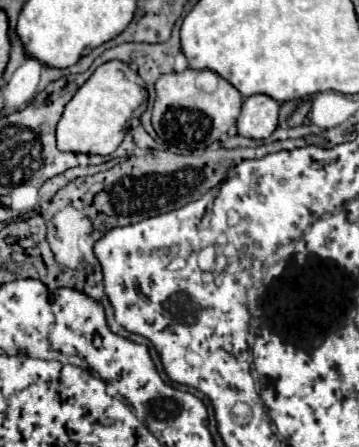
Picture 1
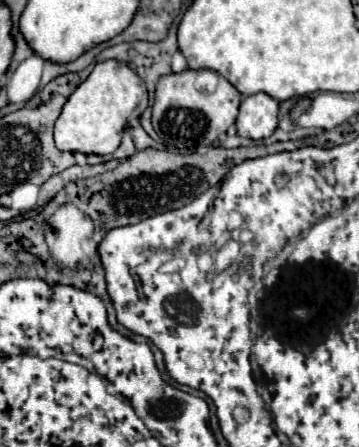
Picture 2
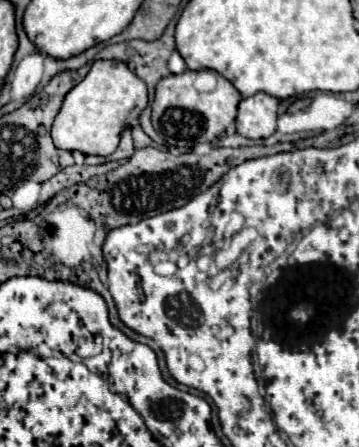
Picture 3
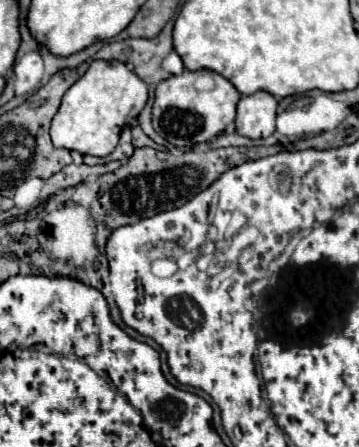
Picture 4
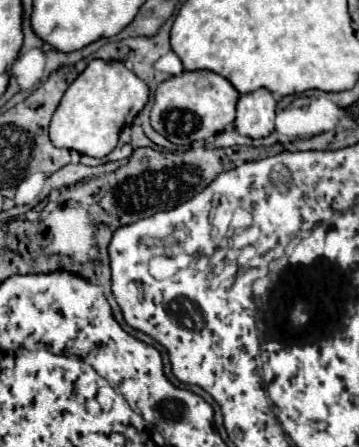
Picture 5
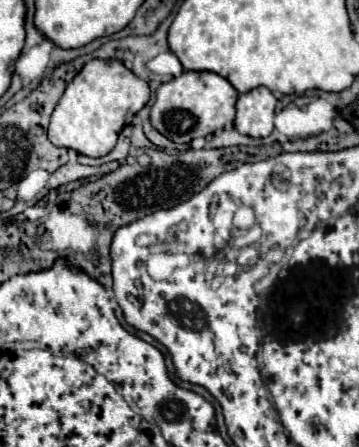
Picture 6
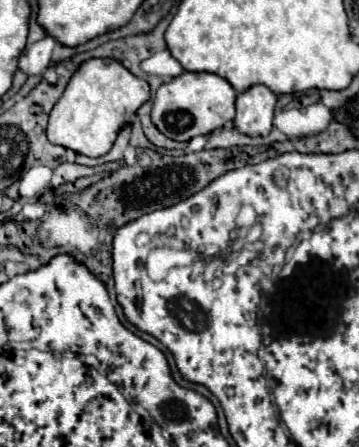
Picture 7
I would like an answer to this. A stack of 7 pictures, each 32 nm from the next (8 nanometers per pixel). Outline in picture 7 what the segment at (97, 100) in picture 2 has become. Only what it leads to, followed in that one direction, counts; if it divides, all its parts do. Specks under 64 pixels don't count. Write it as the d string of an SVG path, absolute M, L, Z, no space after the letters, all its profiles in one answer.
M92 58L78 68L62 98L56 102L46 130L48 140L74 150L76 154L92 158L104 156L112 148L118 132L126 126L126 116L134 114L148 98L150 88L146 80L134 76L118 60Z

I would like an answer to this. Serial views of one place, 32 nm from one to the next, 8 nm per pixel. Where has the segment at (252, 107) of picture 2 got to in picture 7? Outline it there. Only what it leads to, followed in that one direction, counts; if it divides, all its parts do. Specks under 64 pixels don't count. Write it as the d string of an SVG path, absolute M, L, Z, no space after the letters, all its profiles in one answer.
M252 86L238 94L234 126L246 136L268 136L272 130L276 96L266 86Z

